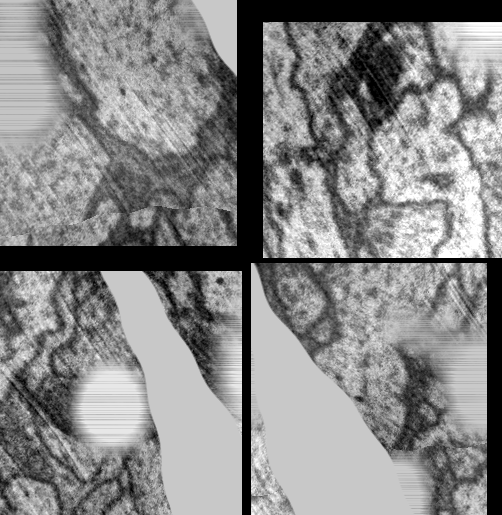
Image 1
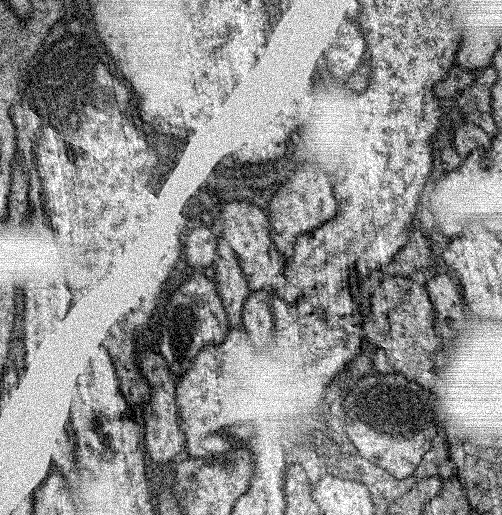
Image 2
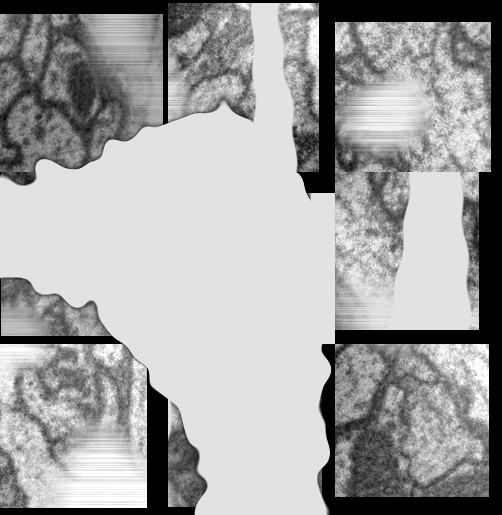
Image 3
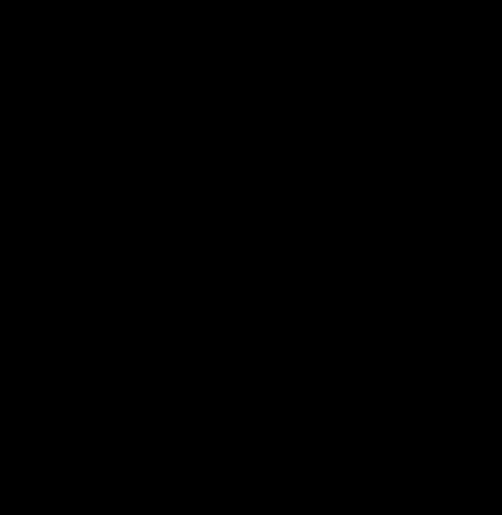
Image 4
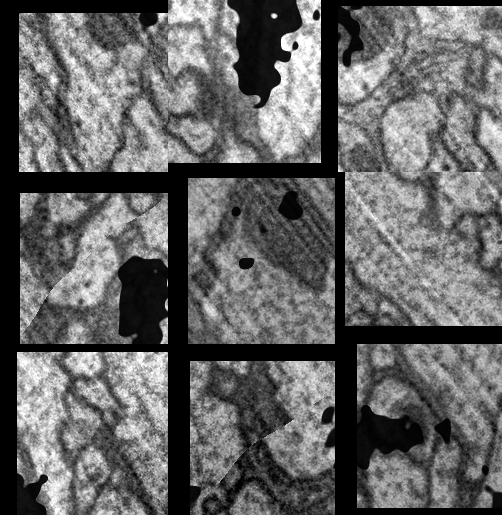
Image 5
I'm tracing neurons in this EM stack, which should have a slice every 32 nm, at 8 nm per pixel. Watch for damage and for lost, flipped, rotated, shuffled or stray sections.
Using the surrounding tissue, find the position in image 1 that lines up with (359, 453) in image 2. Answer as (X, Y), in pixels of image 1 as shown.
(49, 452)

